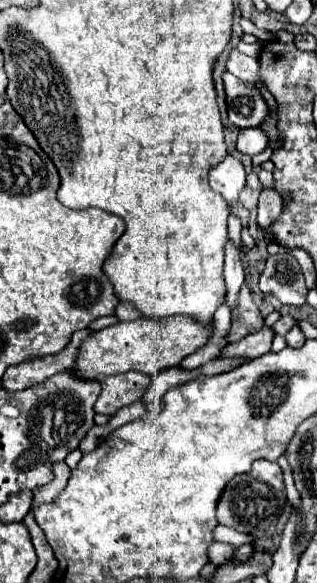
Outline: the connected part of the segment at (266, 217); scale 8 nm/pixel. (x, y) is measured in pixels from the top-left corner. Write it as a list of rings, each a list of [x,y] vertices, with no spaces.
[[[263,189],[258,200],[258,226],[266,234],[266,228],[278,220],[278,212],[282,212],[282,198],[275,189]]]

